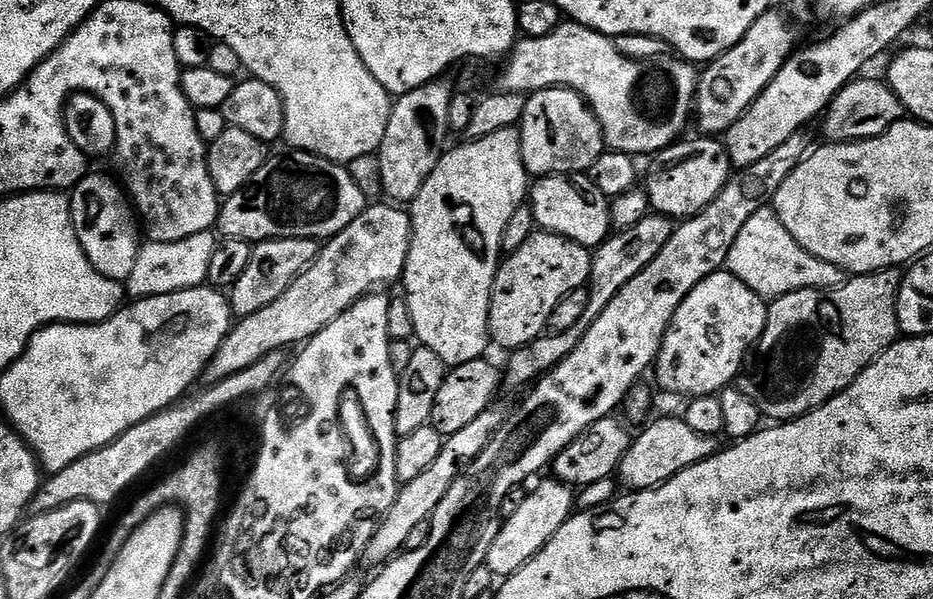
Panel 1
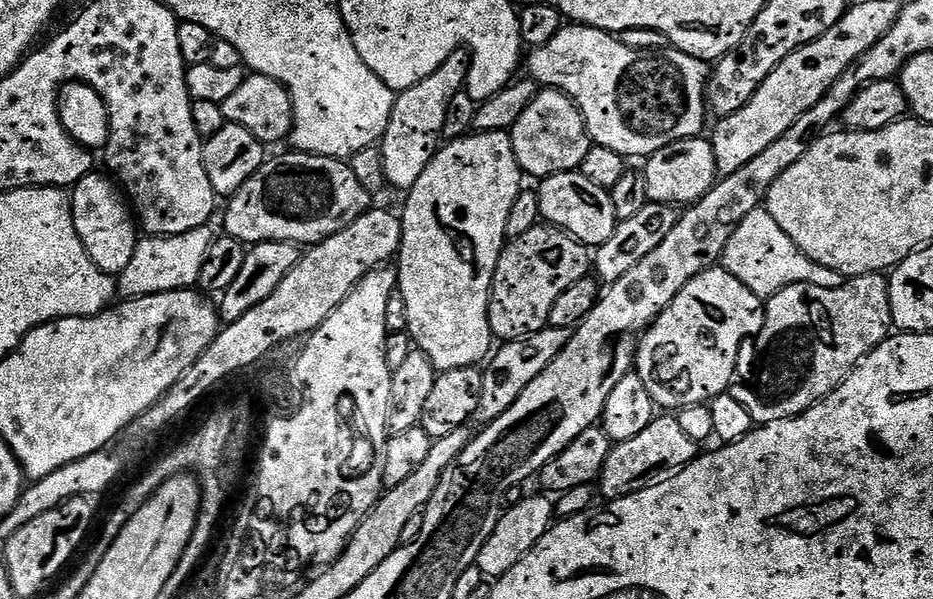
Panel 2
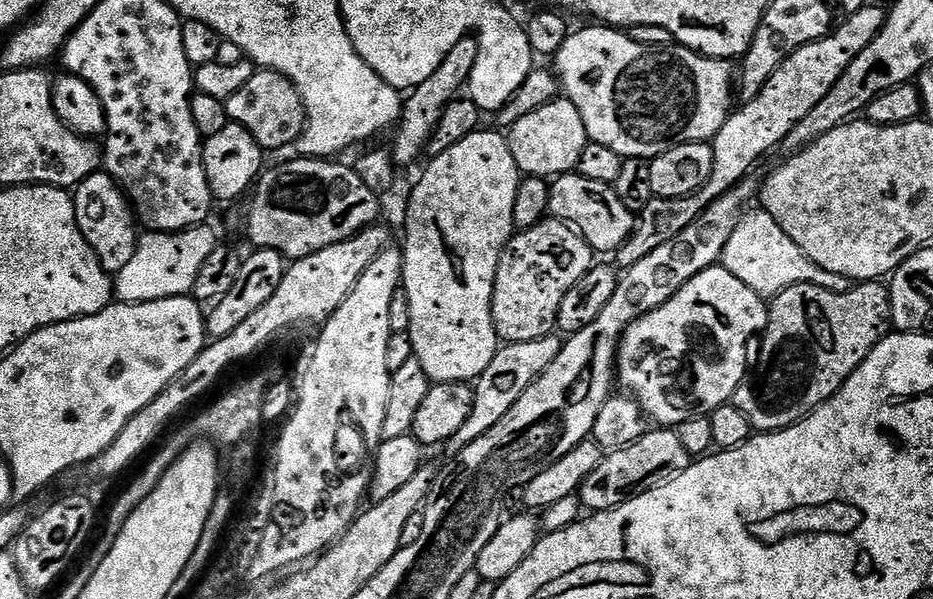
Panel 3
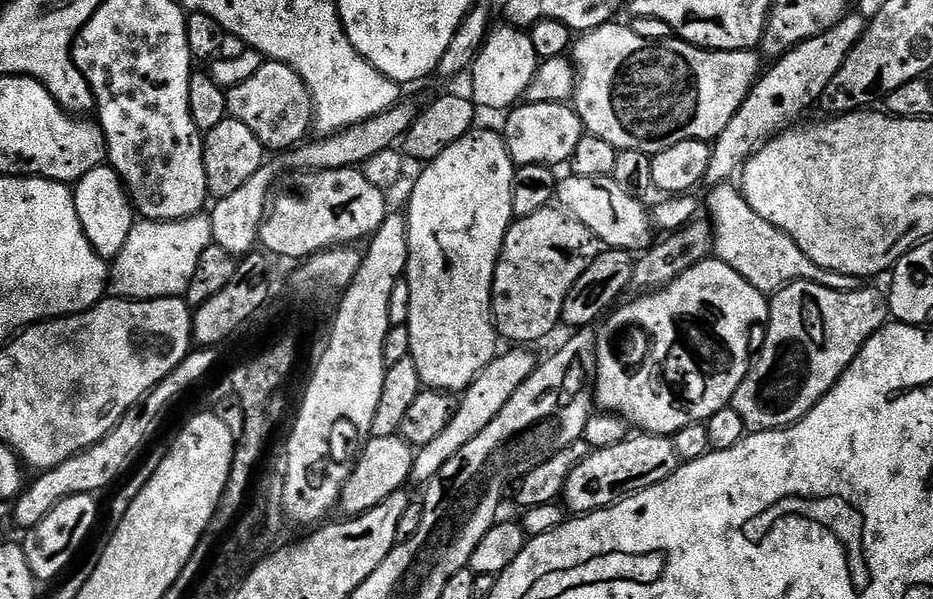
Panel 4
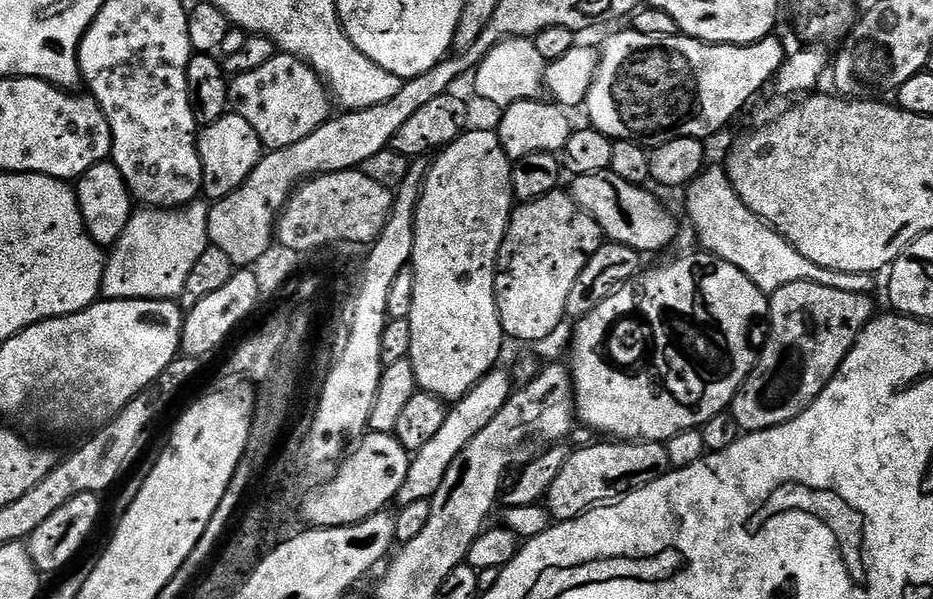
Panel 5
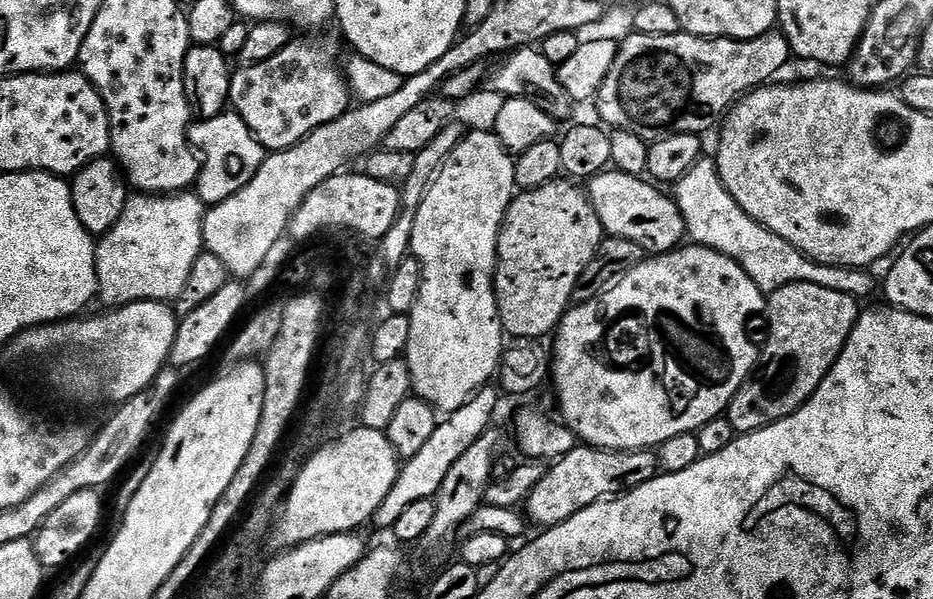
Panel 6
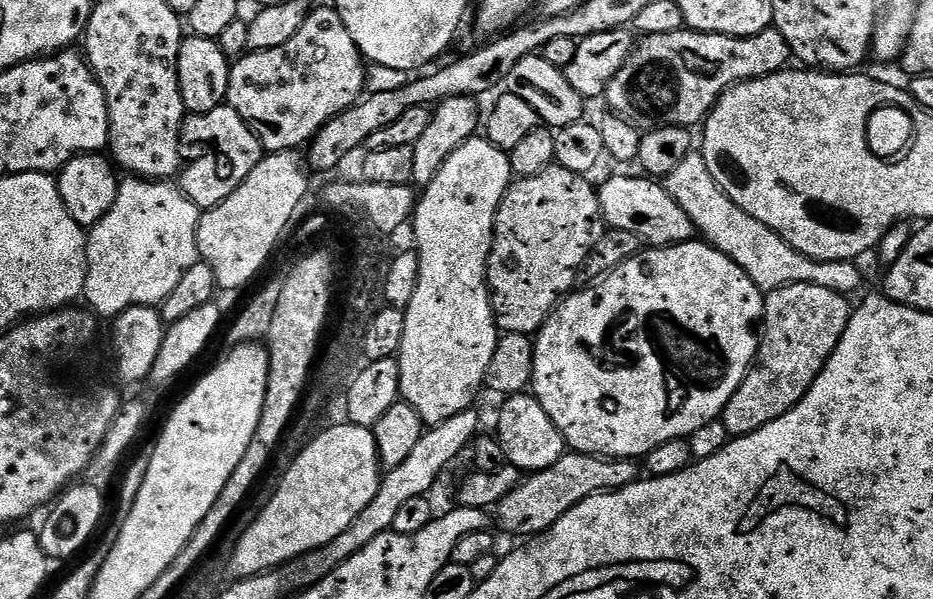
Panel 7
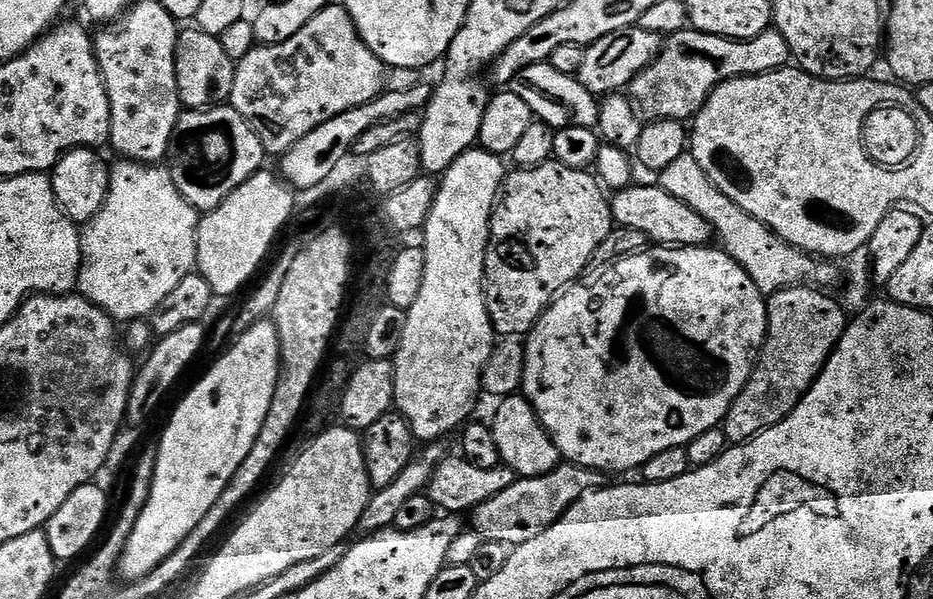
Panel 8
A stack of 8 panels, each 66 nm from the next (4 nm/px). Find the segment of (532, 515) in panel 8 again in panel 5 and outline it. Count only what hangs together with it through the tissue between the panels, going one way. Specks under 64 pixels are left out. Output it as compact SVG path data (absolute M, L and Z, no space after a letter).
M641 440L639 442L600 442L592 444L589 448L580 448L569 455L568 461L558 470L558 476L550 486L546 497L546 509L553 521L573 520L588 509L609 502L615 502L622 496L629 496L634 490L662 478L670 471L668 455L664 444L659 440Z

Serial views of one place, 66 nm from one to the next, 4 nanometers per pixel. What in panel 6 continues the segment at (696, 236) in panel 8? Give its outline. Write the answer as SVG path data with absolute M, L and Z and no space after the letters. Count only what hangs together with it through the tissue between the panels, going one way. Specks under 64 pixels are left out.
M615 170L599 172L586 184L588 201L594 206L605 233L618 238L630 238L630 242L638 242L638 246L642 246L648 254L679 248L686 236L684 219L675 199L659 190L664 191L647 179Z

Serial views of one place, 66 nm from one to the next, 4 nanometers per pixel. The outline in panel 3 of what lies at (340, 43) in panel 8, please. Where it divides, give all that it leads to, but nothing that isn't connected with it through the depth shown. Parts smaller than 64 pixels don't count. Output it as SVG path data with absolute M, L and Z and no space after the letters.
M258 70L235 94L224 101L224 108L228 111L228 119L233 124L242 126L252 135L254 142L265 150L271 148L289 148L296 143L296 139L304 129L304 103L290 78L277 72Z

